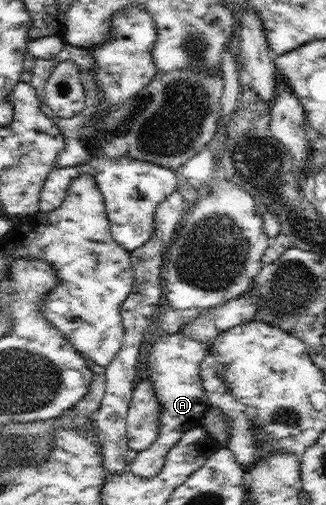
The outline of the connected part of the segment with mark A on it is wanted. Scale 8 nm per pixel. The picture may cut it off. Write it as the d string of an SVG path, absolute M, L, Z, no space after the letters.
M159 334L159 340L152 343L148 353L149 381L153 385L155 396L162 408L157 440L146 450L139 452L133 461L128 463L127 470L137 476L152 477L164 465L169 450L181 440L184 432L204 424L206 412L211 407L201 381L201 363L209 353L209 346L181 334Z

